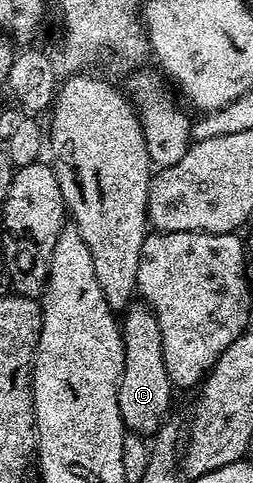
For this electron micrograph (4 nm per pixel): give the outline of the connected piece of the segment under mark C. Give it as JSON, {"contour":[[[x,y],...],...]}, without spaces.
{"contour":[[[142,302],[132,303],[121,316],[123,334],[123,377],[119,380],[117,406],[127,432],[150,438],[168,419],[173,385],[165,370],[165,350],[161,350],[161,326],[153,310]]]}

